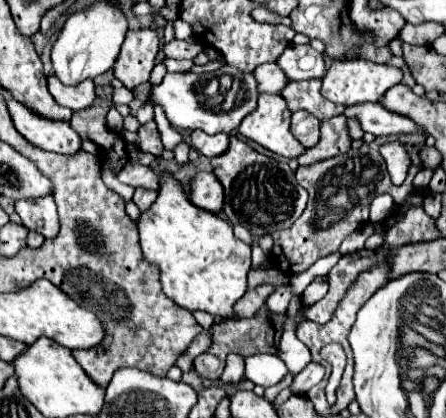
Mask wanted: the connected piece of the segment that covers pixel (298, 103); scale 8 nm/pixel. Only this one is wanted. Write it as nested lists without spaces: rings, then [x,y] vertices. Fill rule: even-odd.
[[[321,79],[291,81],[283,89],[283,99],[287,101],[291,111],[305,109],[313,113],[317,119],[327,119],[333,115],[341,115],[345,111],[343,105],[335,105],[321,95]]]

